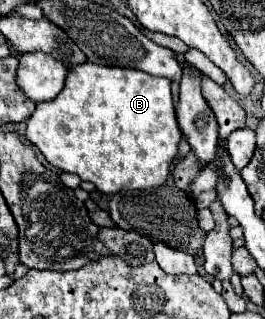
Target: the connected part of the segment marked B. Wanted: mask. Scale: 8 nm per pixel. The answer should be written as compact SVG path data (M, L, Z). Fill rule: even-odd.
M82 63L82 65L74 67L68 73L64 89L52 101L44 101L44 103L36 105L36 111L28 119L26 137L42 151L42 155L46 157L46 161L50 165L54 165L54 167L58 167L62 171L68 171L68 173L76 173L82 181L94 183L96 189L102 191L102 193L118 193L122 189L154 189L154 187L160 187L168 179L172 161L178 155L178 143L182 139L182 131L178 129L178 121L176 121L176 113L174 113L174 103L172 103L172 95L170 95L170 81L166 77L154 77L154 75L142 73L138 69L124 69L124 67L108 67L108 65L96 65L96 63Z

